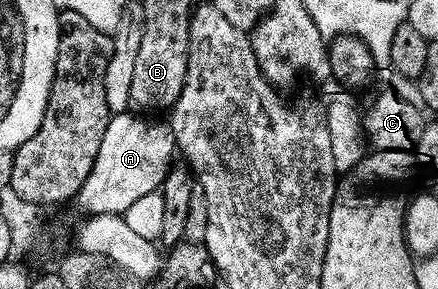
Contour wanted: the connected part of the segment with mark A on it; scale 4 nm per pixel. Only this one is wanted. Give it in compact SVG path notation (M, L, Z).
M126 111L114 113L107 123L107 131L103 131L103 143L99 146L99 155L95 159L95 167L91 167L91 175L83 183L75 198L75 205L82 209L82 214L116 213L123 215L131 203L136 203L143 195L151 195L160 190L165 182L175 158L175 142L173 131L168 124L160 125L157 121L144 121L136 112Z

